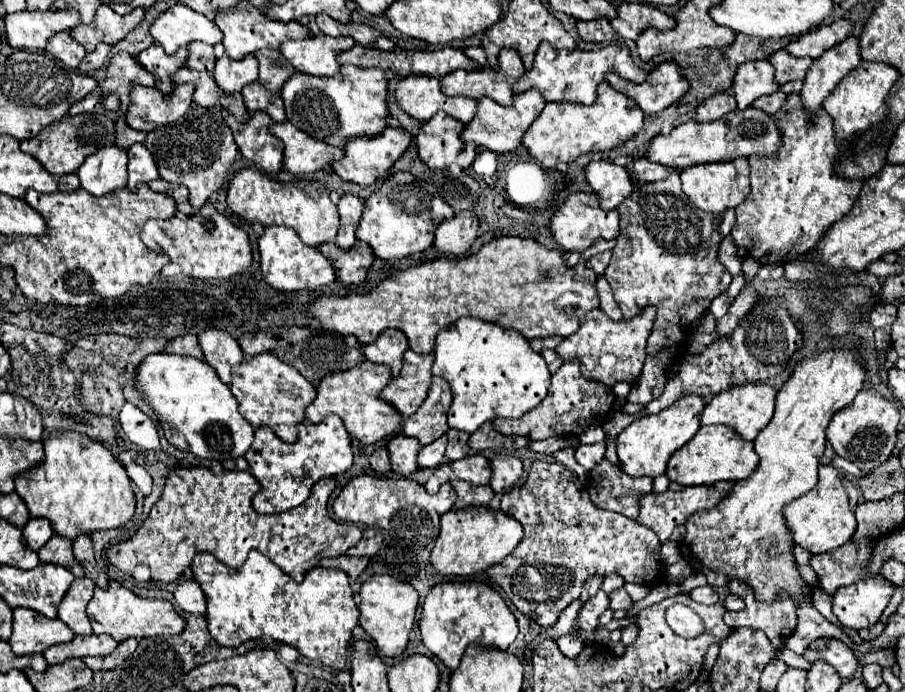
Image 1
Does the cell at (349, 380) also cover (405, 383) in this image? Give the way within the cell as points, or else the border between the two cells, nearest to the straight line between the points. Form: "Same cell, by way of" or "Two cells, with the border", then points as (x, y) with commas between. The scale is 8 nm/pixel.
Two cells, with the border (392, 377), (391, 382), (384, 391), (381, 391), (379, 397), (391, 403), (399, 413), (404, 415), (404, 418)

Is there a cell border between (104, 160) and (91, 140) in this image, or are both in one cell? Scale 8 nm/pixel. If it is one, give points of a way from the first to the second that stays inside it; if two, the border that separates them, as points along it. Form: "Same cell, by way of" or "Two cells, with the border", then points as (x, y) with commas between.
Two cells, with the border (76, 173), (79, 167), (83, 166), (85, 159), (89, 155), (94, 155), (100, 150), (115, 144)

